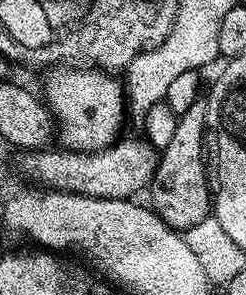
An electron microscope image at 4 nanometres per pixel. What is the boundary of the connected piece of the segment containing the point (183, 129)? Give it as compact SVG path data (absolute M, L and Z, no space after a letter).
M201 98L186 110L186 114L176 117L178 127L174 129L174 139L170 141L170 146L166 146L158 156L156 161L155 183L151 185L151 203L155 205L154 211L165 222L174 229L187 230L198 226L214 208L214 200L210 195L210 172L204 169L204 140L206 144L206 129L208 127L208 101Z

